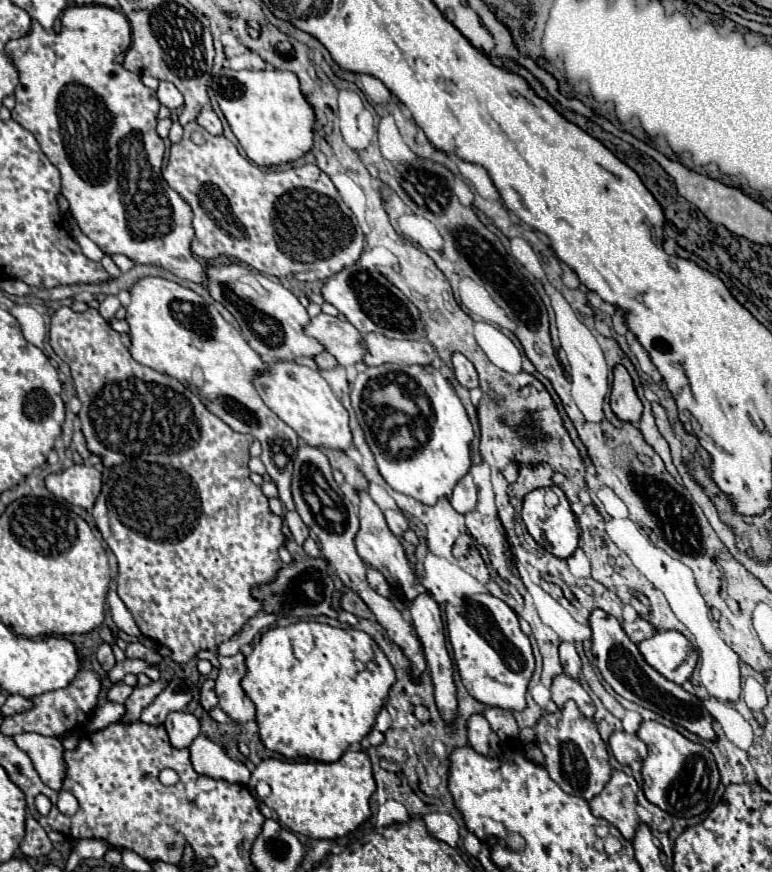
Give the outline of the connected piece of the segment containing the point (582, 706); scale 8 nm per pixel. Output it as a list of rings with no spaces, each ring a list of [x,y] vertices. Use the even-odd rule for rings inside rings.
[[[568,675],[556,677],[556,681],[552,683],[552,701],[558,705],[558,709],[562,709],[564,703],[570,701],[570,699],[578,705],[578,709],[580,709],[588,719],[594,717],[596,707],[594,707],[594,703],[592,703],[590,695],[582,689],[582,685],[580,685],[576,679],[568,677]]]

